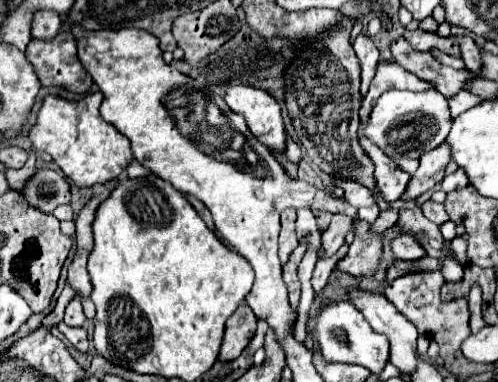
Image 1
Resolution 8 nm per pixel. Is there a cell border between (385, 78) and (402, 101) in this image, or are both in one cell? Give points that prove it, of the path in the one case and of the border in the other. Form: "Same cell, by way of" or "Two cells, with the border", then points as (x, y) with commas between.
Two cells, with the border (362, 128), (368, 125), (370, 114), (377, 104), (378, 98), (388, 90), (424, 91), (434, 88)

